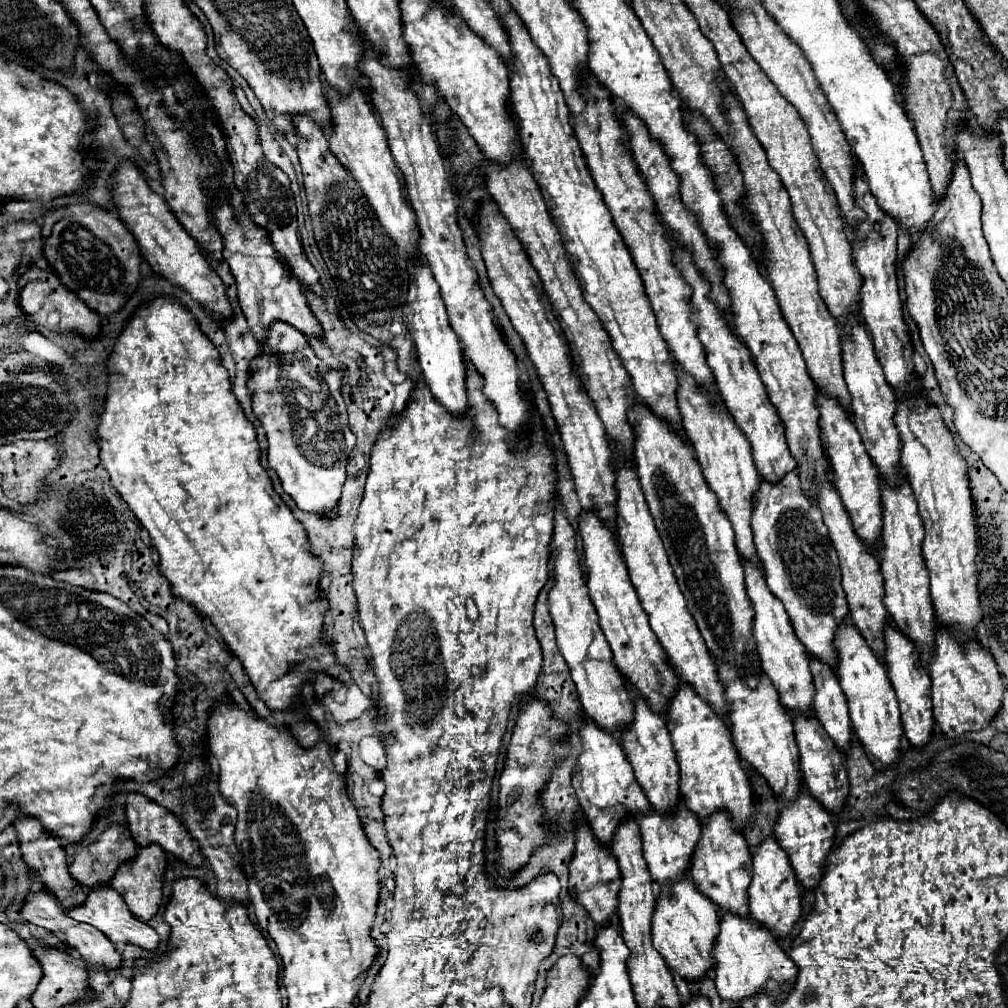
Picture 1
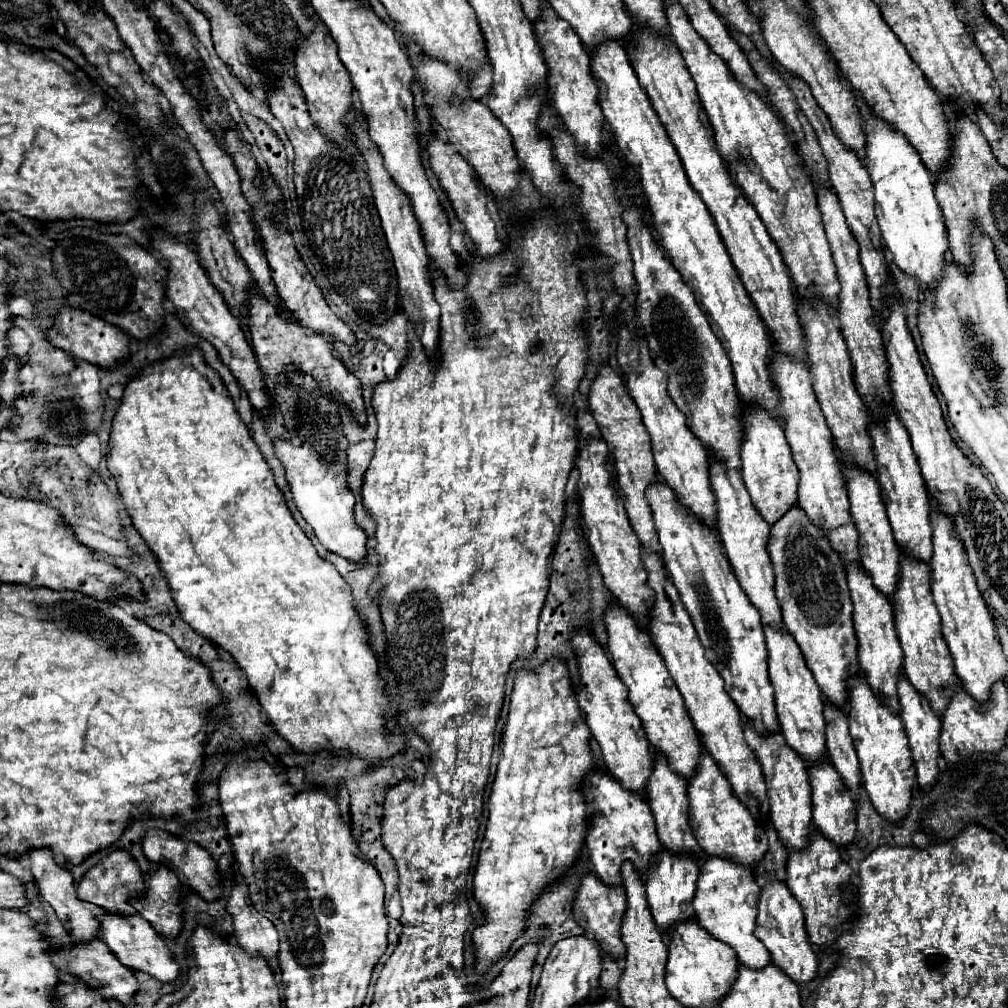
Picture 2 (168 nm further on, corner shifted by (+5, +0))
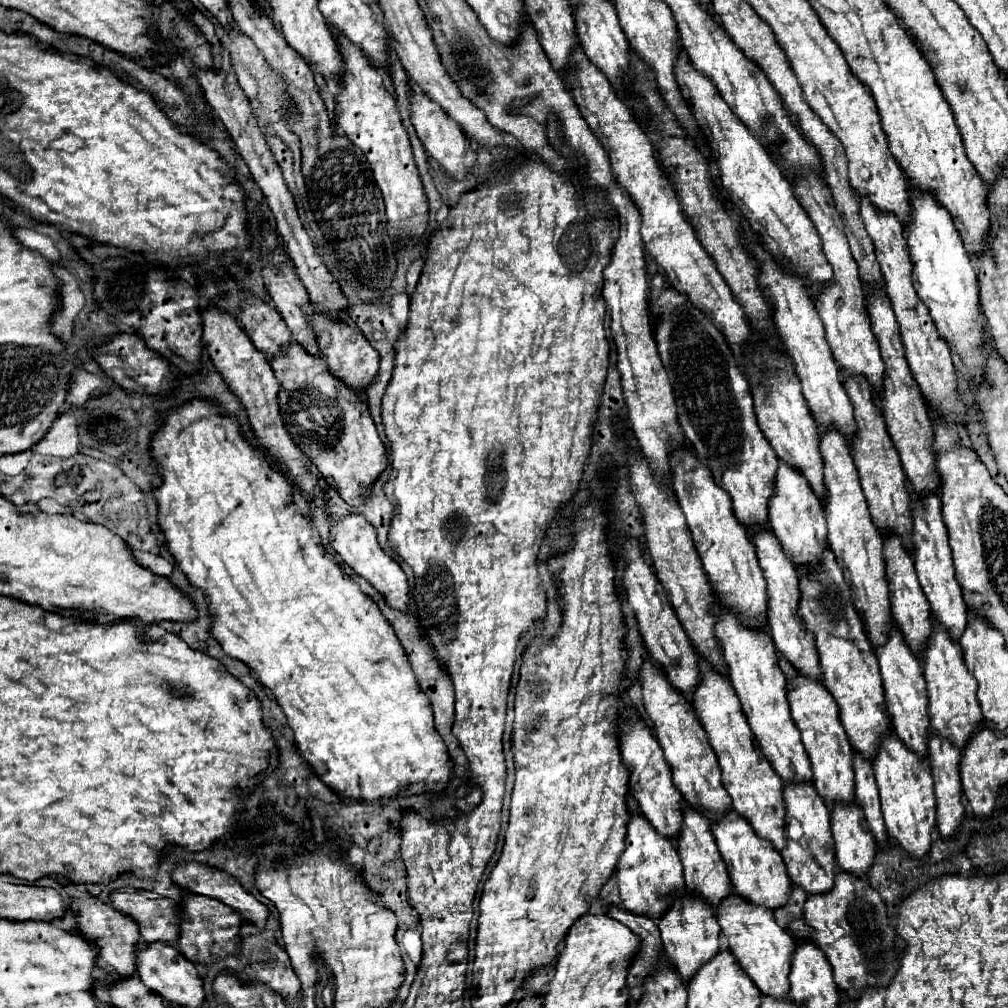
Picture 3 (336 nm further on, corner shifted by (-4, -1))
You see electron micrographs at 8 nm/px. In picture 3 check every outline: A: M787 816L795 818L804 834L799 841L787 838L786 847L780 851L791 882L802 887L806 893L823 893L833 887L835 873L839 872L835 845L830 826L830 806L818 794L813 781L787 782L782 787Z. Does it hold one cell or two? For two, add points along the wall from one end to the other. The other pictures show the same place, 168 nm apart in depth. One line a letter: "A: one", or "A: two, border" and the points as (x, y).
A: one

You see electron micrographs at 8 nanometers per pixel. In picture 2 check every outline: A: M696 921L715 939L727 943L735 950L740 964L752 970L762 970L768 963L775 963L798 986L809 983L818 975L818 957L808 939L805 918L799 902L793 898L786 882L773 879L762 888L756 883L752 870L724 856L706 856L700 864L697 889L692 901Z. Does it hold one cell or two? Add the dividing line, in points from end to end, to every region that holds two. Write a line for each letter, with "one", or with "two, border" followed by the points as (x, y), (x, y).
A: two, border (762, 888), (757, 896), (757, 914), (753, 933), (769, 952), (772, 961)

